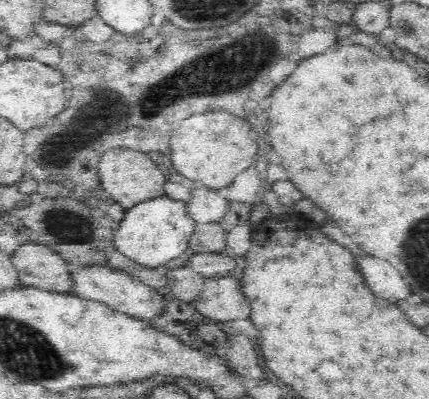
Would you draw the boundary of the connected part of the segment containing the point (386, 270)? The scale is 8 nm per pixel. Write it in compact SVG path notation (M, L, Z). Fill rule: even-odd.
M365 255L365 257L357 257L357 267L371 293L375 293L377 297L399 301L399 299L407 300L412 295L409 291L410 287L405 285L403 277L389 261Z

